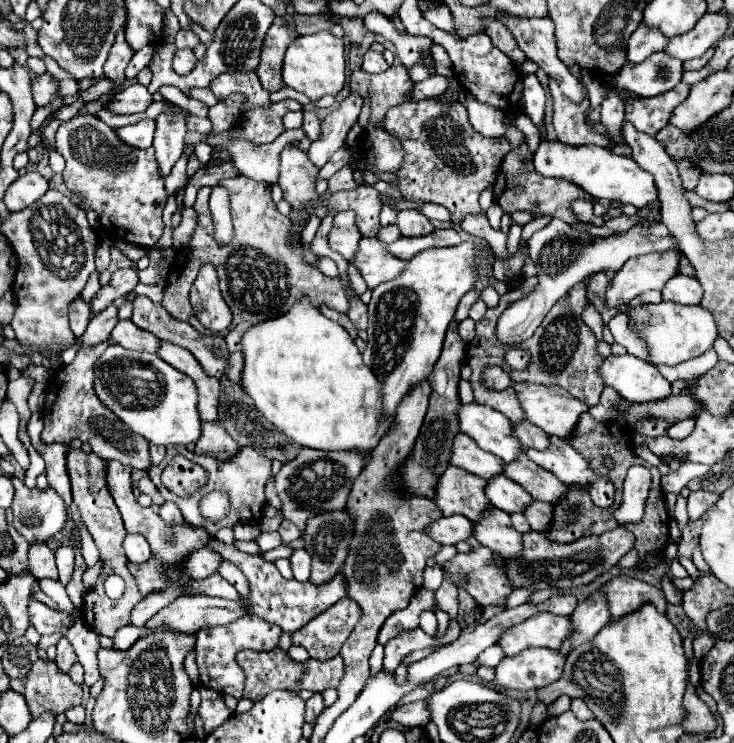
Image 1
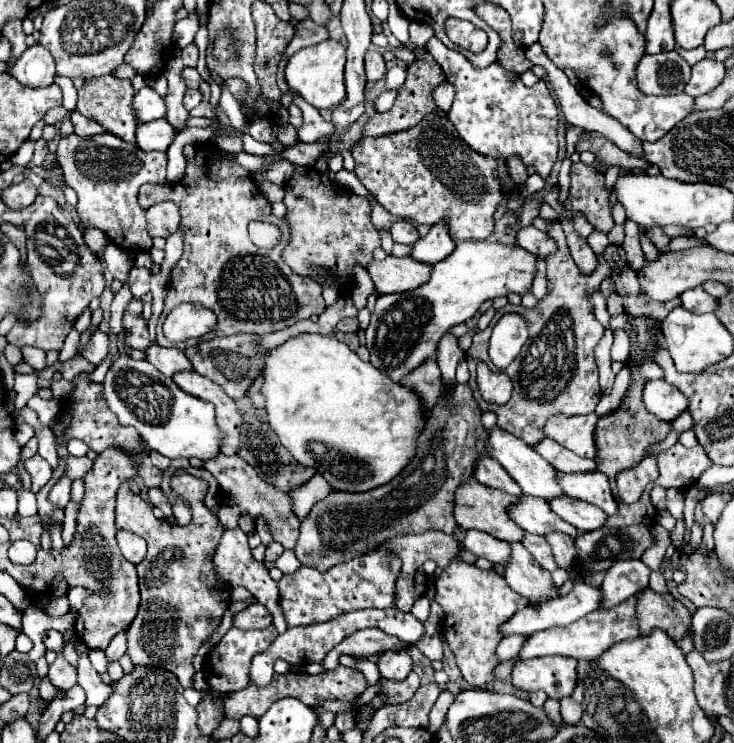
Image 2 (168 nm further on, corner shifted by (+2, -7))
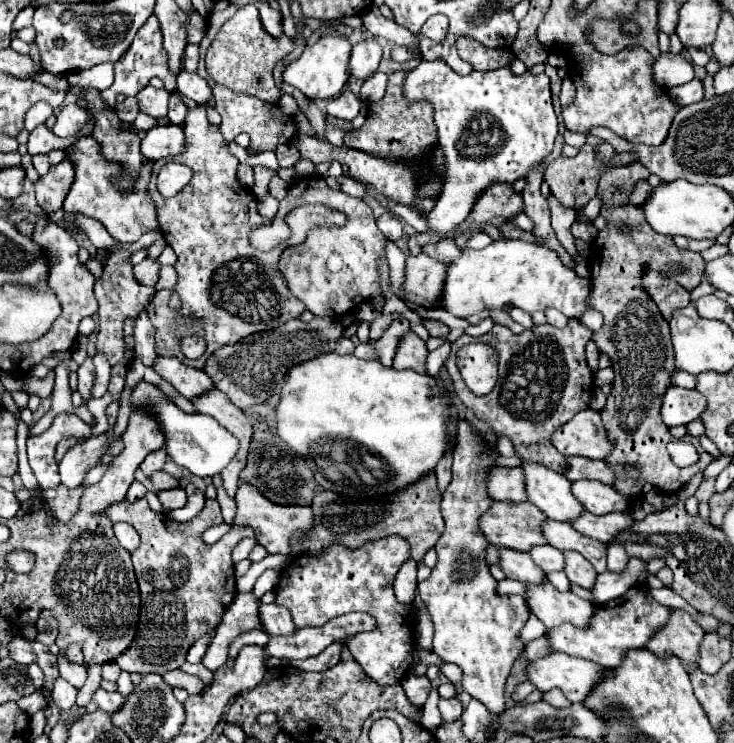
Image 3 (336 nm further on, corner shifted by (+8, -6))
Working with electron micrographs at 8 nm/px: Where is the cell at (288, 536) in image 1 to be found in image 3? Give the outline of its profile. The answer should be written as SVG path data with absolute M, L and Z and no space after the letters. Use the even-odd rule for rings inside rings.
M240 484L236 492L236 516L232 524L250 526L256 532L258 544L266 548L268 554L292 554L292 536L298 532L308 532L308 524L312 524L312 508L310 506L278 506L268 498L260 496L260 492L250 484Z

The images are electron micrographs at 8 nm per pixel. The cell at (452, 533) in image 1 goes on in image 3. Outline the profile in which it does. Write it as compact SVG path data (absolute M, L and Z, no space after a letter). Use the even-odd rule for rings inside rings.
M500 548L502 560L500 568L506 572L508 578L520 580L524 584L542 584L546 582L546 572L540 570L526 552L516 552L508 548Z

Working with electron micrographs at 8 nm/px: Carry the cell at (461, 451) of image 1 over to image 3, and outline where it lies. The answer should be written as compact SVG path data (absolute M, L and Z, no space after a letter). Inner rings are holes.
M496 466L488 478L488 494L494 500L512 500L526 502L528 496L524 492L524 470L518 468L500 468Z

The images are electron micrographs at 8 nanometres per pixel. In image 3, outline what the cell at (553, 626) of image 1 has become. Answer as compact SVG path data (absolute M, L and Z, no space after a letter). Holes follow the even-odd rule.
M640 584L638 588L630 588L624 596L620 596L620 600L610 600L608 604L596 606L592 624L588 628L574 628L572 624L562 624L550 630L548 638L554 652L564 652L568 656L604 664L606 668L616 668L624 660L628 650L644 648L648 640L652 640L652 636L660 628L664 628L672 610L674 608L670 606L658 604L650 596L650 590L644 584Z

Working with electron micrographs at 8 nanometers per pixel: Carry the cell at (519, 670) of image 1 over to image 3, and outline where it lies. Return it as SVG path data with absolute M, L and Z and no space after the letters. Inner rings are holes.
M554 652L550 656L530 662L526 674L540 692L560 688L570 702L584 702L600 680L612 676L612 668Z

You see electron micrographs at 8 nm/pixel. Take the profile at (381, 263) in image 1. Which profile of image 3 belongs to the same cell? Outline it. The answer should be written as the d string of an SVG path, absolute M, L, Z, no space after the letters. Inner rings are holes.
M424 254L410 256L406 260L406 282L404 282L406 298L424 308L434 308L436 300L440 300L440 288L444 288L446 270L448 270L446 264L436 262L430 256Z

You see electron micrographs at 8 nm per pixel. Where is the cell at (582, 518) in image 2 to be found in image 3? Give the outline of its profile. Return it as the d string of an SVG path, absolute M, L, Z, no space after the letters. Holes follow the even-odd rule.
M584 512L584 516L572 522L572 526L580 530L584 536L590 536L604 544L614 540L620 532L632 528L632 524L634 524L634 518L630 512L612 512L604 516L594 516L590 512Z

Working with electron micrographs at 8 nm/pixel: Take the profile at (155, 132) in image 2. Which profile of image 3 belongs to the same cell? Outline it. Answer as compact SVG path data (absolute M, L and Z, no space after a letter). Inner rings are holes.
M154 126L146 132L142 140L142 154L150 160L160 160L166 156L176 156L184 152L184 132L182 126Z

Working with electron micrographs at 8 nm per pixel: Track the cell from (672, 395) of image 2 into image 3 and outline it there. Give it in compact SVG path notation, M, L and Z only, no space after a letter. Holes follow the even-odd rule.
M672 386L672 388L668 388L668 392L664 396L662 420L670 428L686 426L694 420L700 420L700 416L704 414L704 408L706 408L706 400L704 400L704 396L700 396L700 392Z

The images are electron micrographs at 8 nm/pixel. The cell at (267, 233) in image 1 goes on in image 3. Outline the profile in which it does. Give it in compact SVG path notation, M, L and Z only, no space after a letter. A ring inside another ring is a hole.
M196 106L190 108L184 120L184 134L186 134L186 150L184 154L172 156L172 158L164 158L164 160L156 160L152 166L152 180L150 180L150 194L156 202L158 208L158 220L160 220L160 230L168 242L168 246L172 246L172 250L178 256L176 262L176 272L178 272L178 282L174 292L180 294L182 298L182 308L178 312L168 308L168 298L172 294L172 290L160 290L156 292L154 300L148 304L146 314L152 322L152 326L156 328L156 352L160 356L184 356L178 350L176 340L184 338L184 336L202 336L208 342L208 348L204 352L202 358L198 360L188 360L184 358L184 362L188 362L186 366L190 368L204 368L204 362L214 354L214 350L228 346L228 344L236 344L242 338L260 332L260 330L270 330L270 328L278 328L284 322L298 318L304 312L304 304L300 300L296 300L292 296L292 292L288 290L282 274L278 272L278 258L282 254L284 248L300 244L300 240L306 240L306 232L318 226L344 226L346 224L346 216L338 210L332 210L324 204L306 204L300 206L292 212L286 214L286 224L290 226L290 238L272 248L270 252L260 252L256 248L250 246L250 240L244 236L244 232L250 232L256 226L268 224L270 220L264 220L258 210L256 210L256 196L252 194L252 190L244 188L238 178L236 178L236 168L238 168L238 158L234 154L230 154L228 150L228 142L224 140L224 136L220 134L220 130L216 126L212 126L206 120L206 108L204 106ZM168 162L180 162L192 168L192 180L172 198L164 198L158 188L156 188L156 178L158 178L158 170L168 164Z

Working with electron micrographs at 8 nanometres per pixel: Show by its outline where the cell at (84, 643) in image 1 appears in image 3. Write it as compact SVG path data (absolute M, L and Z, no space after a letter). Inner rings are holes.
M96 690L92 700L98 704L100 710L108 712L108 714L116 714L122 706L124 706L124 696L120 692L106 692L106 690Z

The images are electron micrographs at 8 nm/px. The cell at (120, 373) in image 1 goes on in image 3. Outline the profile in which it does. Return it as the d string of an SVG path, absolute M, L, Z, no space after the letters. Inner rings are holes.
M142 380L134 388L132 408L146 408L146 410L156 414L156 418L160 420L160 426L164 430L164 436L166 436L168 456L176 464L188 468L192 474L196 474L200 478L206 478L206 476L212 478L212 476L220 474L232 462L232 458L238 452L238 440L230 432L226 432L214 418L204 416L204 414L186 414L186 412L182 412L176 404L164 400L162 390L156 388L154 384L148 384L148 382Z

